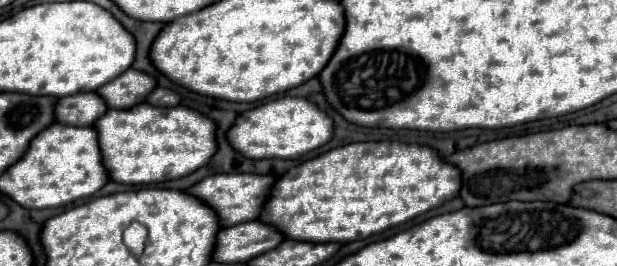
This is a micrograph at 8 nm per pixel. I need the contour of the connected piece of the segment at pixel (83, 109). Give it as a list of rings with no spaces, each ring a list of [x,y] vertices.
[[[77,93],[59,99],[59,123],[91,127],[107,113],[107,103],[99,93]]]

